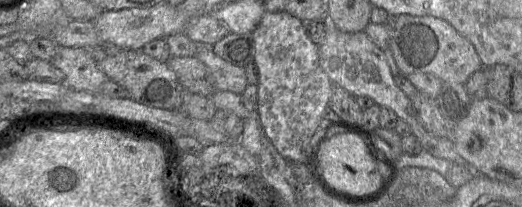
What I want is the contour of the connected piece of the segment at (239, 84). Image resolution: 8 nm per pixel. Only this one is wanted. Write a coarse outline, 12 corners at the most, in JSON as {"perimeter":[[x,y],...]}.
{"perimeter":[[197,44],[197,57],[209,70],[215,90],[242,94],[244,67]]}

